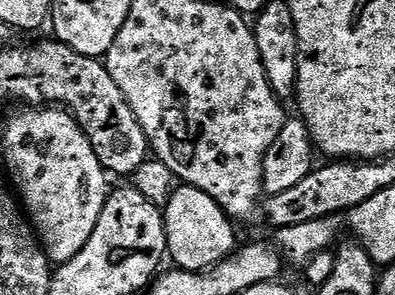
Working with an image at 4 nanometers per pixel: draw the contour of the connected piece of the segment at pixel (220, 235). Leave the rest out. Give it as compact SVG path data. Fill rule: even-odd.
M177 186L166 202L163 215L165 233L167 234L167 256L174 260L182 272L208 272L216 264L221 264L228 256L233 255L239 241L233 233L234 221L203 190L188 186Z

